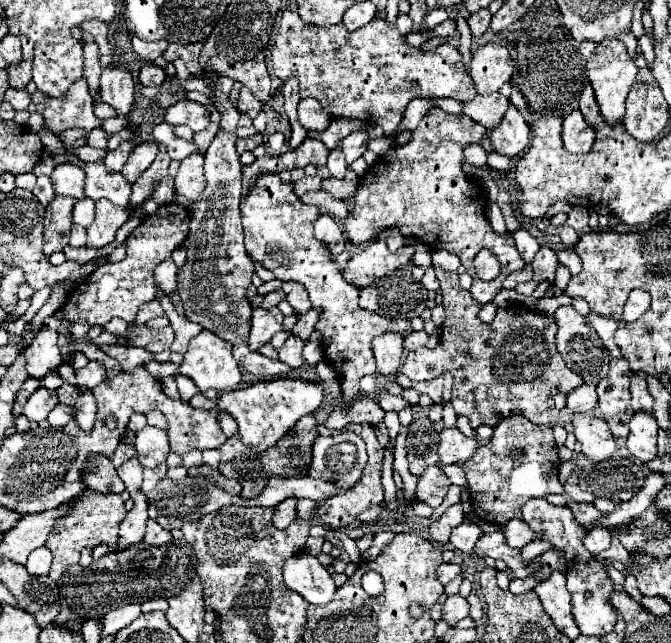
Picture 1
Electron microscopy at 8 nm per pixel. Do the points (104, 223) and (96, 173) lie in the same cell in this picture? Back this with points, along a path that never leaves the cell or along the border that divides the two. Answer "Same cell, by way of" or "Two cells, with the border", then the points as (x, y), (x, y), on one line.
Two cells, with the border (96, 201), (99, 199), (108, 199), (109, 201), (111, 201), (111, 203), (114, 203), (117, 206), (130, 208)

